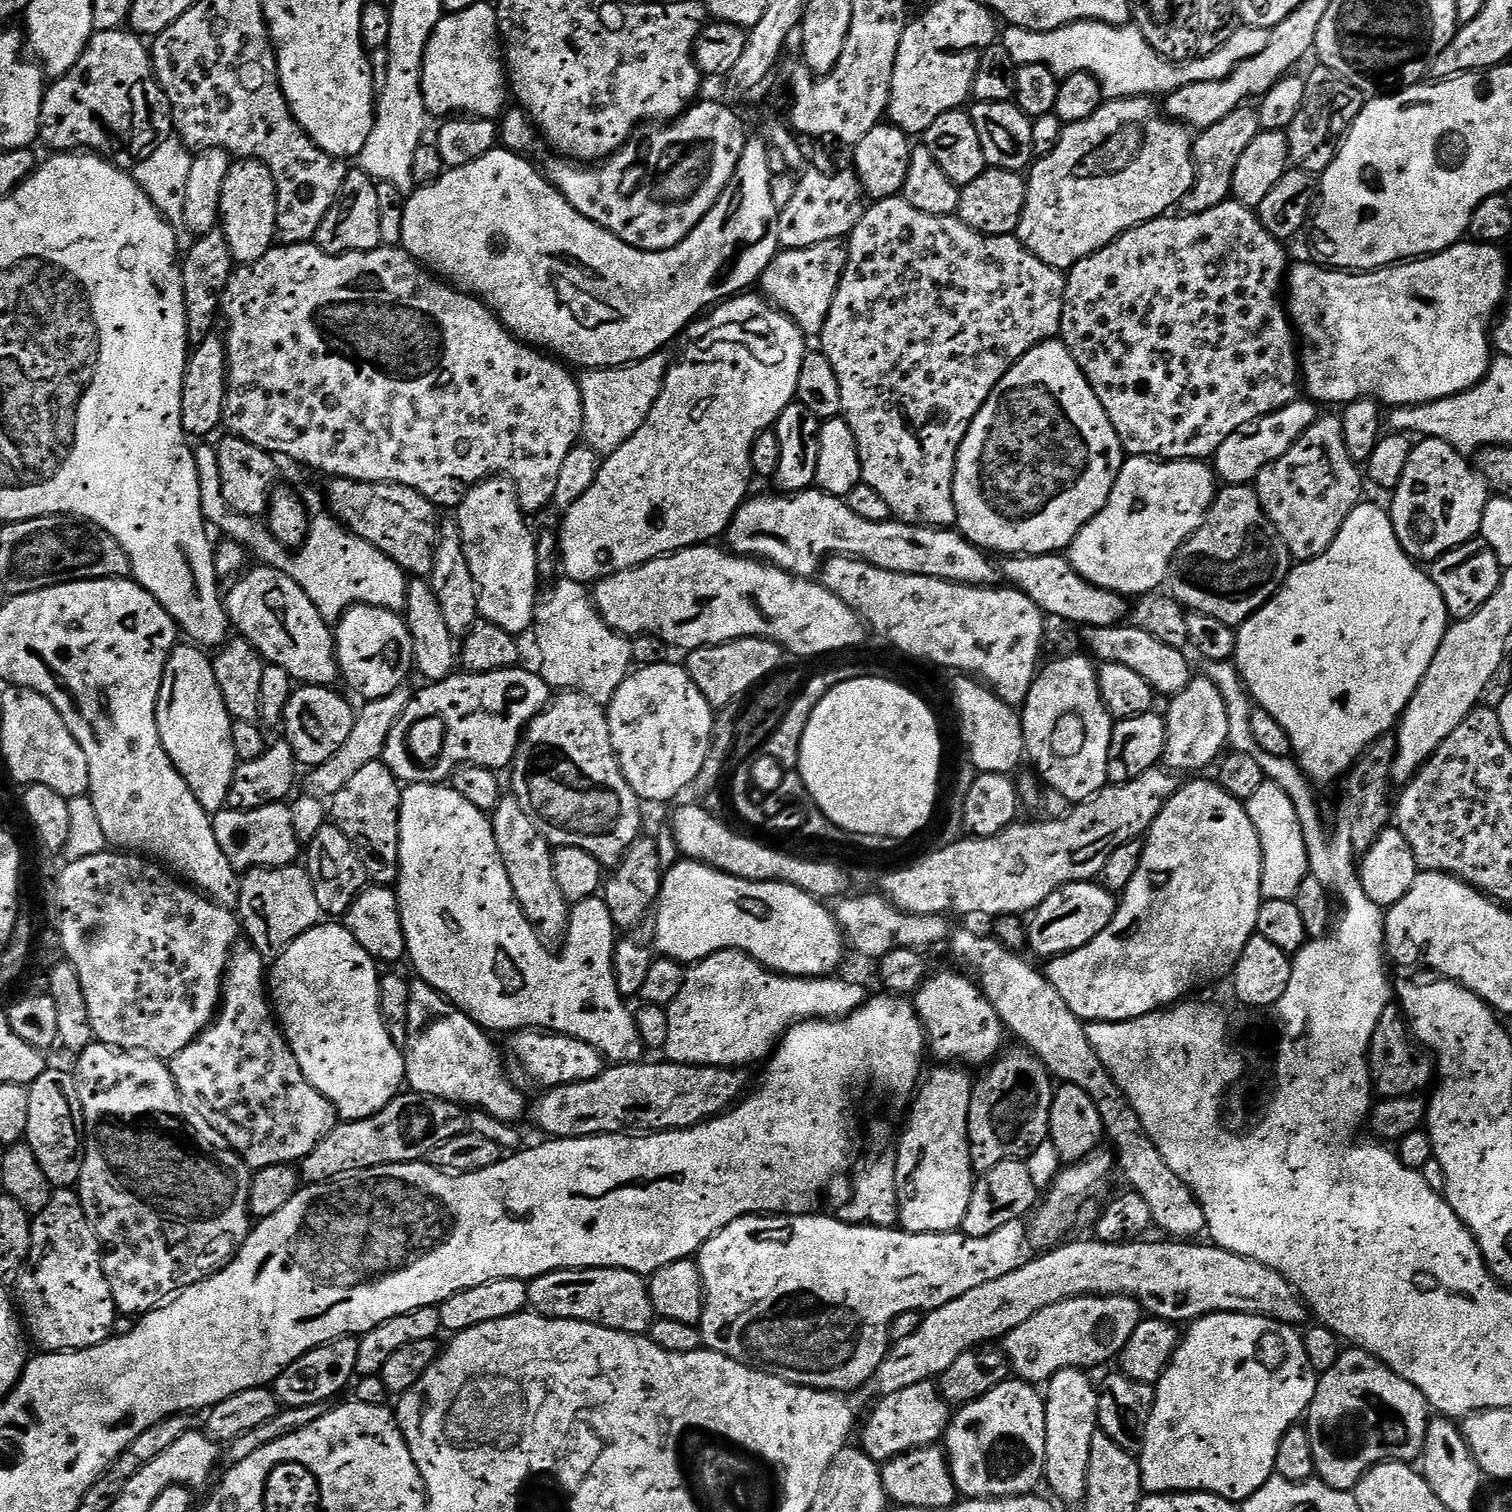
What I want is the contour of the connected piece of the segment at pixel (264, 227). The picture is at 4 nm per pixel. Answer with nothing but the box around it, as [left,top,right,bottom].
[219,159,277,265]

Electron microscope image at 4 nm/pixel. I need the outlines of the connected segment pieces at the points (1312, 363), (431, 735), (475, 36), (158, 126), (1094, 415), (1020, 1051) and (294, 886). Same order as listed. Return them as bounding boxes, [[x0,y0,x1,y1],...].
[[1286,242,1508,408],[384,666,553,785],[422,2,510,120],[39,30,173,170],[955,339,1126,554],[968,1046,1054,1174],[238,866,322,962]]

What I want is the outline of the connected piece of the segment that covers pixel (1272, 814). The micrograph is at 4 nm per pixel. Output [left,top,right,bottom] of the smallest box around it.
[1246,778,1310,900]

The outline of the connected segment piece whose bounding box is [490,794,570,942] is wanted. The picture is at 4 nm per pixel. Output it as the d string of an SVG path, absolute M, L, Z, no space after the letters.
M511 794L496 803L490 819L494 842L498 842L498 854L502 854L502 866L506 866L506 874L510 878L510 886L514 886L520 909L541 938L548 942L559 941L568 931L570 902L562 894L558 882L554 882L553 849L548 839L538 830L538 826L534 826L534 822L530 822L530 814L522 810L516 797Z

